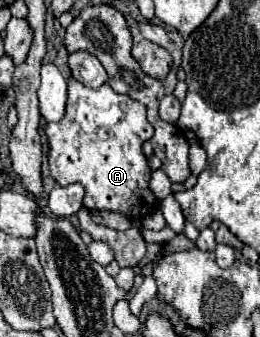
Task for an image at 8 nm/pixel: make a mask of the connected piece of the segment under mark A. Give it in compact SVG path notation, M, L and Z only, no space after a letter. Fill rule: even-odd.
M68 79L68 103L62 121L46 123L48 137L48 165L50 175L58 185L80 183L86 189L84 207L88 211L114 211L128 215L128 219L146 219L156 209L156 195L150 189L150 167L142 153L142 143L154 135L154 127L146 119L146 107L128 95L118 95L108 83L98 89L84 87L76 79Z

